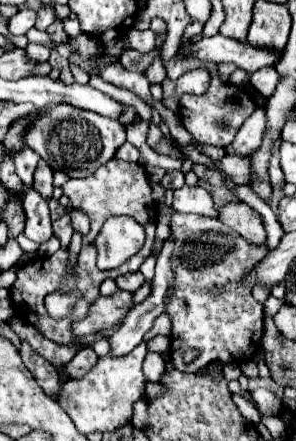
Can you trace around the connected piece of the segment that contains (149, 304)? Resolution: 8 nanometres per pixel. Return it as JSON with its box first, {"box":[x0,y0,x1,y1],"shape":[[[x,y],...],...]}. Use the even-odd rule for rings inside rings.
{"box":[109,237,175,357],"shape":[[[169,237],[163,245],[161,255],[157,257],[151,295],[141,305],[135,305],[127,313],[127,317],[121,321],[119,329],[115,329],[109,337],[109,355],[111,357],[123,357],[129,351],[133,351],[133,347],[137,347],[143,341],[143,335],[151,329],[155,317],[165,313],[165,303],[171,293],[171,285],[175,281],[175,275],[171,273],[171,267],[169,267],[171,249],[173,249],[173,241]]]}

